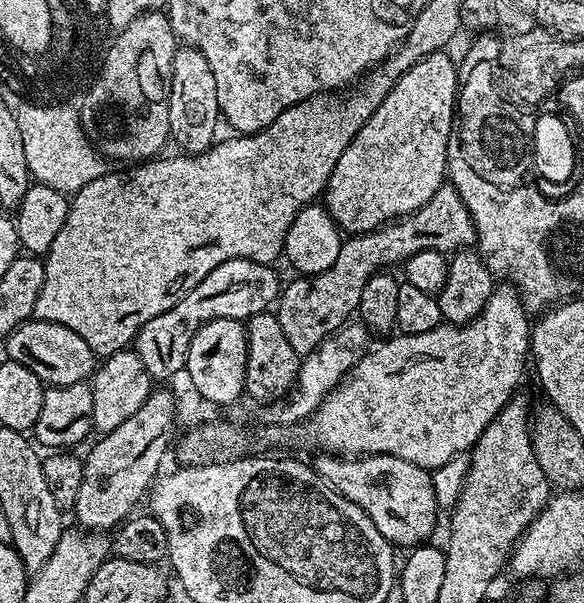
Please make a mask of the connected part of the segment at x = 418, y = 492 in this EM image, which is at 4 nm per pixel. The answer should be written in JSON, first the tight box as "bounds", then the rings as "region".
{"bounds":[313,453,441,548],"region":[[[323,453],[313,463],[315,472],[341,497],[353,501],[377,525],[377,533],[396,548],[426,544],[435,531],[435,514],[441,511],[435,499],[435,481],[430,470],[389,455],[340,457]]]}

